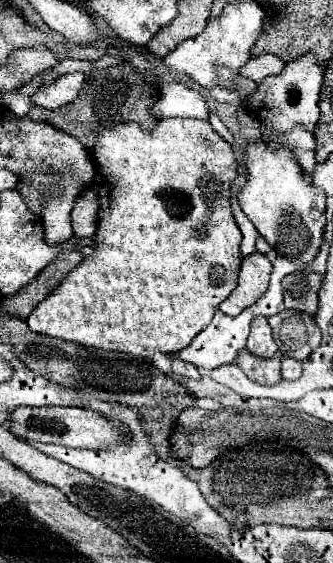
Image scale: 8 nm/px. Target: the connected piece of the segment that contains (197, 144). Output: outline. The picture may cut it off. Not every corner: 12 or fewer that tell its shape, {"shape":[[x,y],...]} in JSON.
{"shape":[[208,120],[102,130],[94,254],[26,324],[152,358],[238,284]]}

